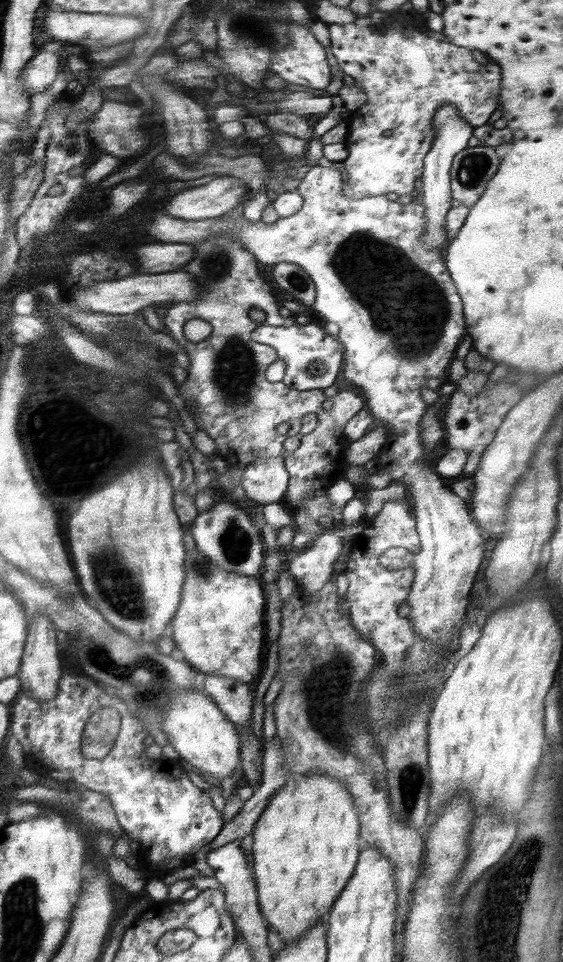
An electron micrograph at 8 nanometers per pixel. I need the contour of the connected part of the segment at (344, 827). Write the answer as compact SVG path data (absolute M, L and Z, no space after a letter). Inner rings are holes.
M314 771L312 775L297 775L293 784L282 785L267 801L254 825L252 838L252 869L257 886L257 899L267 926L290 934L281 940L300 937L300 932L314 927L318 918L326 918L336 897L346 887L358 862L360 821L352 792L330 774Z

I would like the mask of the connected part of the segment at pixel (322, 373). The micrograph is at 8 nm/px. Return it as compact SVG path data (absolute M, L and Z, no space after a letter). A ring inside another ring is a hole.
M298 319L289 327L260 325L252 331L252 340L260 346L276 350L278 360L284 360L286 364L282 382L294 390L309 392L312 389L328 388L336 382L340 374L344 358L343 346L336 336L326 333L322 327L314 323Z

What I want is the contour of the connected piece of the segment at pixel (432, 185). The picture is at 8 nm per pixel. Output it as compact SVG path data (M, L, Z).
M442 104L436 114L434 114L434 131L436 131L435 142L426 153L423 160L423 176L422 191L418 200L423 204L424 218L426 218L426 227L420 235L420 240L430 248L430 250L442 250L449 241L447 230L445 227L445 218L448 211L452 208L452 195L450 188L450 167L452 167L452 159L458 152L468 147L468 140L473 136L474 127L464 122L456 108L452 104Z

